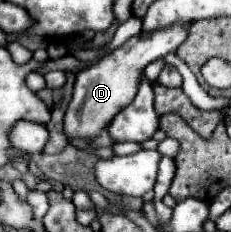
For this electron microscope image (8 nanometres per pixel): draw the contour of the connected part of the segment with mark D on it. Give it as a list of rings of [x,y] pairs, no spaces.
[[[177,24],[175,28],[171,26],[167,30],[133,36],[129,42],[125,42],[121,48],[99,60],[95,66],[79,72],[73,88],[73,98],[65,112],[65,134],[69,138],[95,140],[95,136],[99,136],[99,132],[113,120],[113,116],[123,106],[131,104],[131,100],[139,90],[145,66],[157,58],[163,58],[169,52],[175,52],[177,44],[181,44],[187,38],[187,32],[189,24],[187,26]]]

